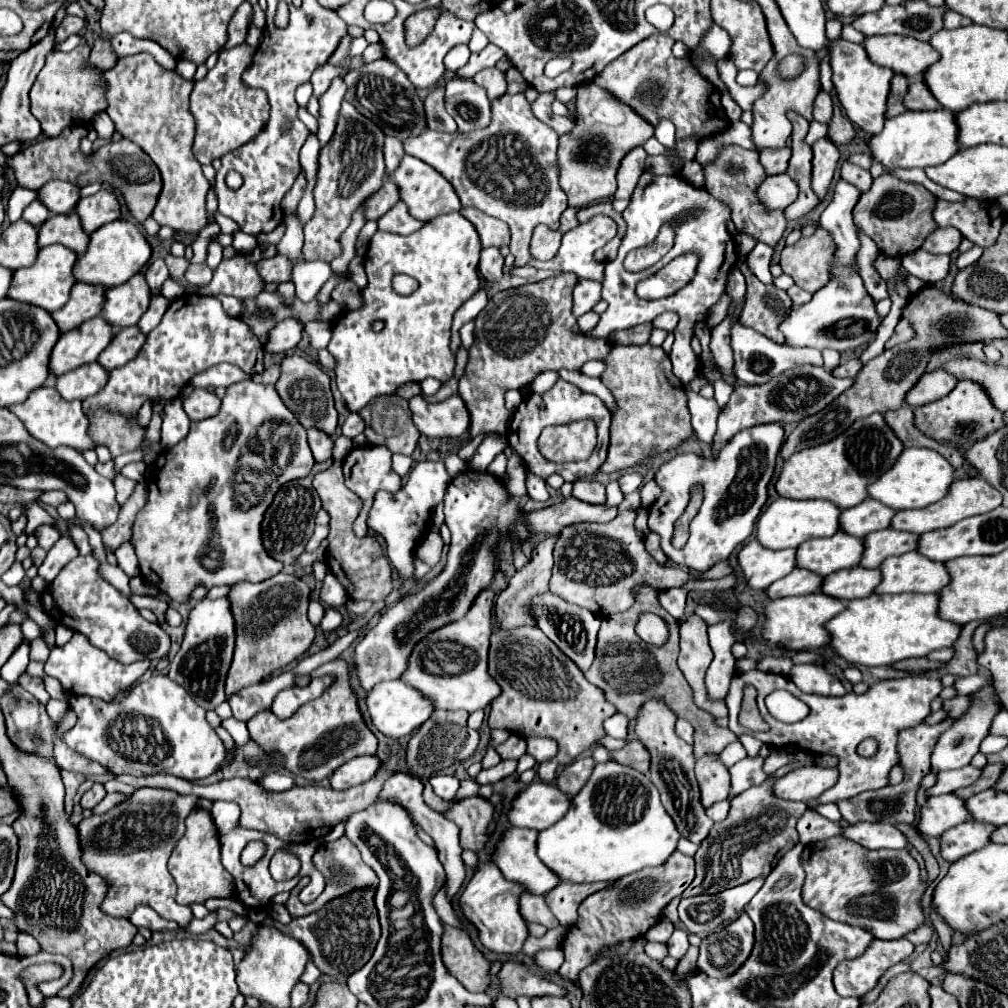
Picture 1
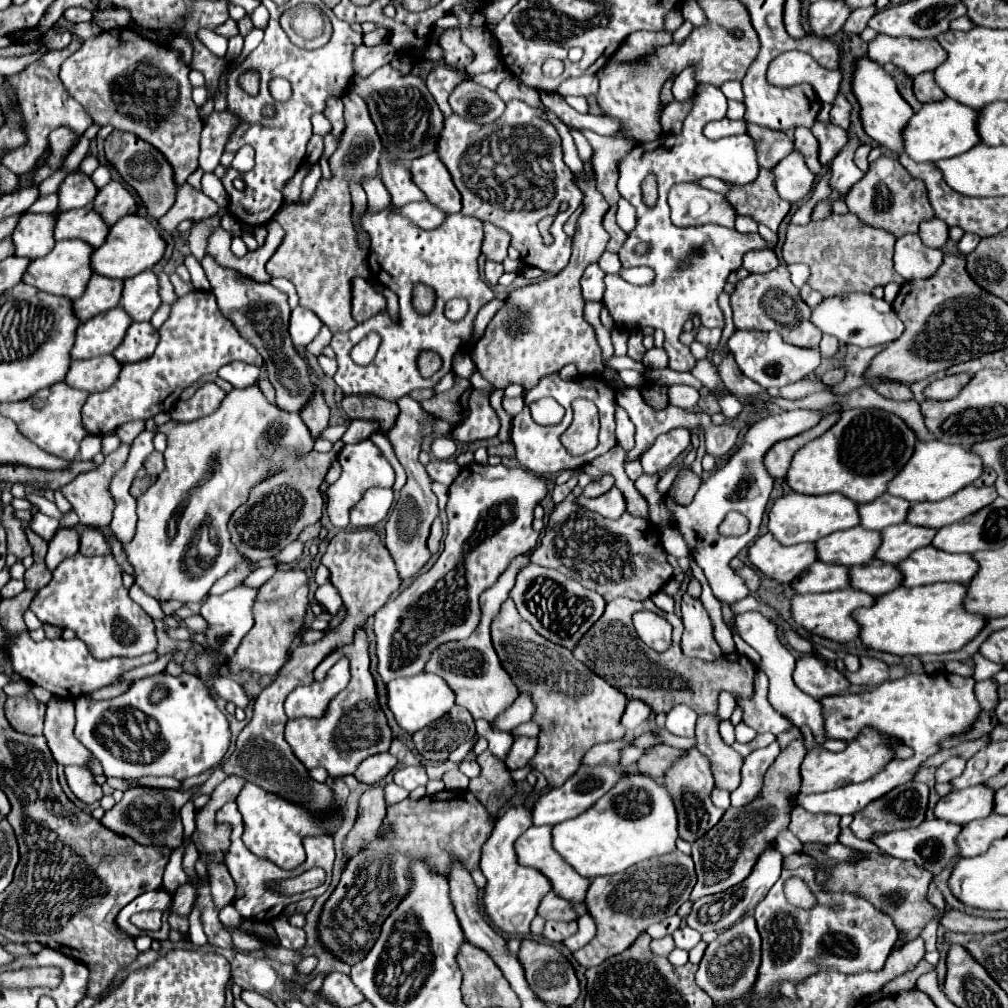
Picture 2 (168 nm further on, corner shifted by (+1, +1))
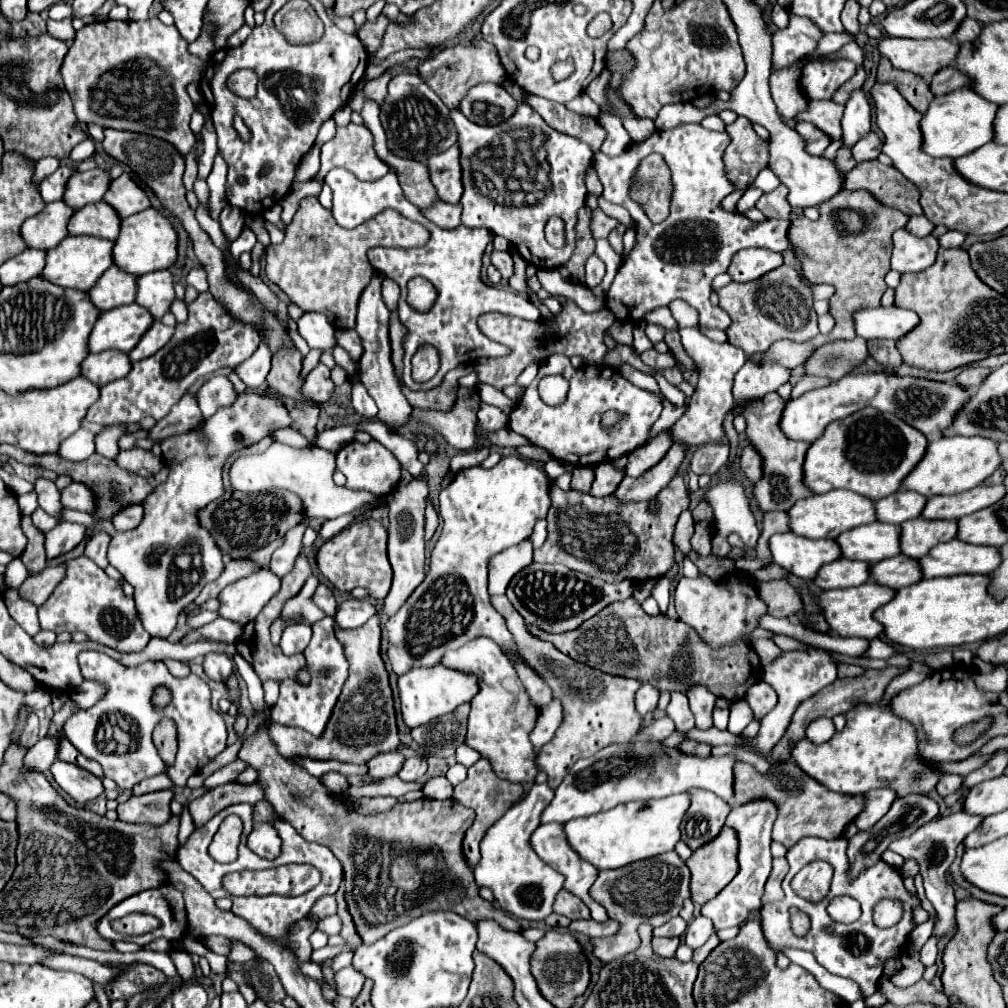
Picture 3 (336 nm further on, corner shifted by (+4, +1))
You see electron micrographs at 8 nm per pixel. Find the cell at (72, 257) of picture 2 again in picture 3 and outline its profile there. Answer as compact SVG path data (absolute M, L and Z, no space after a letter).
M68 236L68 240L62 240L60 246L48 250L46 254L48 260L42 276L64 288L78 288L88 292L98 282L98 278L114 264L112 248L114 248L112 240L104 240L96 236Z

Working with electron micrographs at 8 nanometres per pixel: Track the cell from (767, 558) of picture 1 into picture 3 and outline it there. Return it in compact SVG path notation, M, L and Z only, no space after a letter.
M792 532L770 538L772 562L800 578L816 578L818 570L842 556L836 540L812 540Z

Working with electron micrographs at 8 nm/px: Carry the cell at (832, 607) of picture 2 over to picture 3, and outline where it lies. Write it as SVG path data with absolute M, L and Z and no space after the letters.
M866 582L862 586L856 588L844 588L844 590L826 590L820 596L820 610L824 612L828 624L832 626L832 632L840 634L840 636L860 636L866 640L878 638L884 630L884 626L880 622L874 620L874 612L888 604L894 598L896 590L888 588L888 586L880 586L876 582Z

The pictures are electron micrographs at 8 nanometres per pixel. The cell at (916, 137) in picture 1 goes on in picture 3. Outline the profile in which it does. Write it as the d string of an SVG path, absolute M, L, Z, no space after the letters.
M958 88L956 92L936 96L928 112L922 116L924 152L936 158L940 156L960 158L978 150L980 146L988 144L994 138L994 118L998 108L1000 108L998 104L988 102L980 94L976 94L972 88Z

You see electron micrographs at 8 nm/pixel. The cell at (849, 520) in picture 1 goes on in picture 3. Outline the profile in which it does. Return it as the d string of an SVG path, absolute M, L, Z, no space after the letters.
M898 490L876 502L876 516L880 522L902 524L910 518L918 518L926 506L926 496L912 490Z

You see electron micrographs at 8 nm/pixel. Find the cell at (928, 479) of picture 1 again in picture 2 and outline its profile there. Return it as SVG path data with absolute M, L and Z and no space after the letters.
M939 440L933 442L917 442L915 452L907 466L903 466L895 478L887 484L887 494L899 496L909 502L933 502L945 500L963 486L973 484L983 472L983 462L979 456L967 452L961 444L945 444Z

